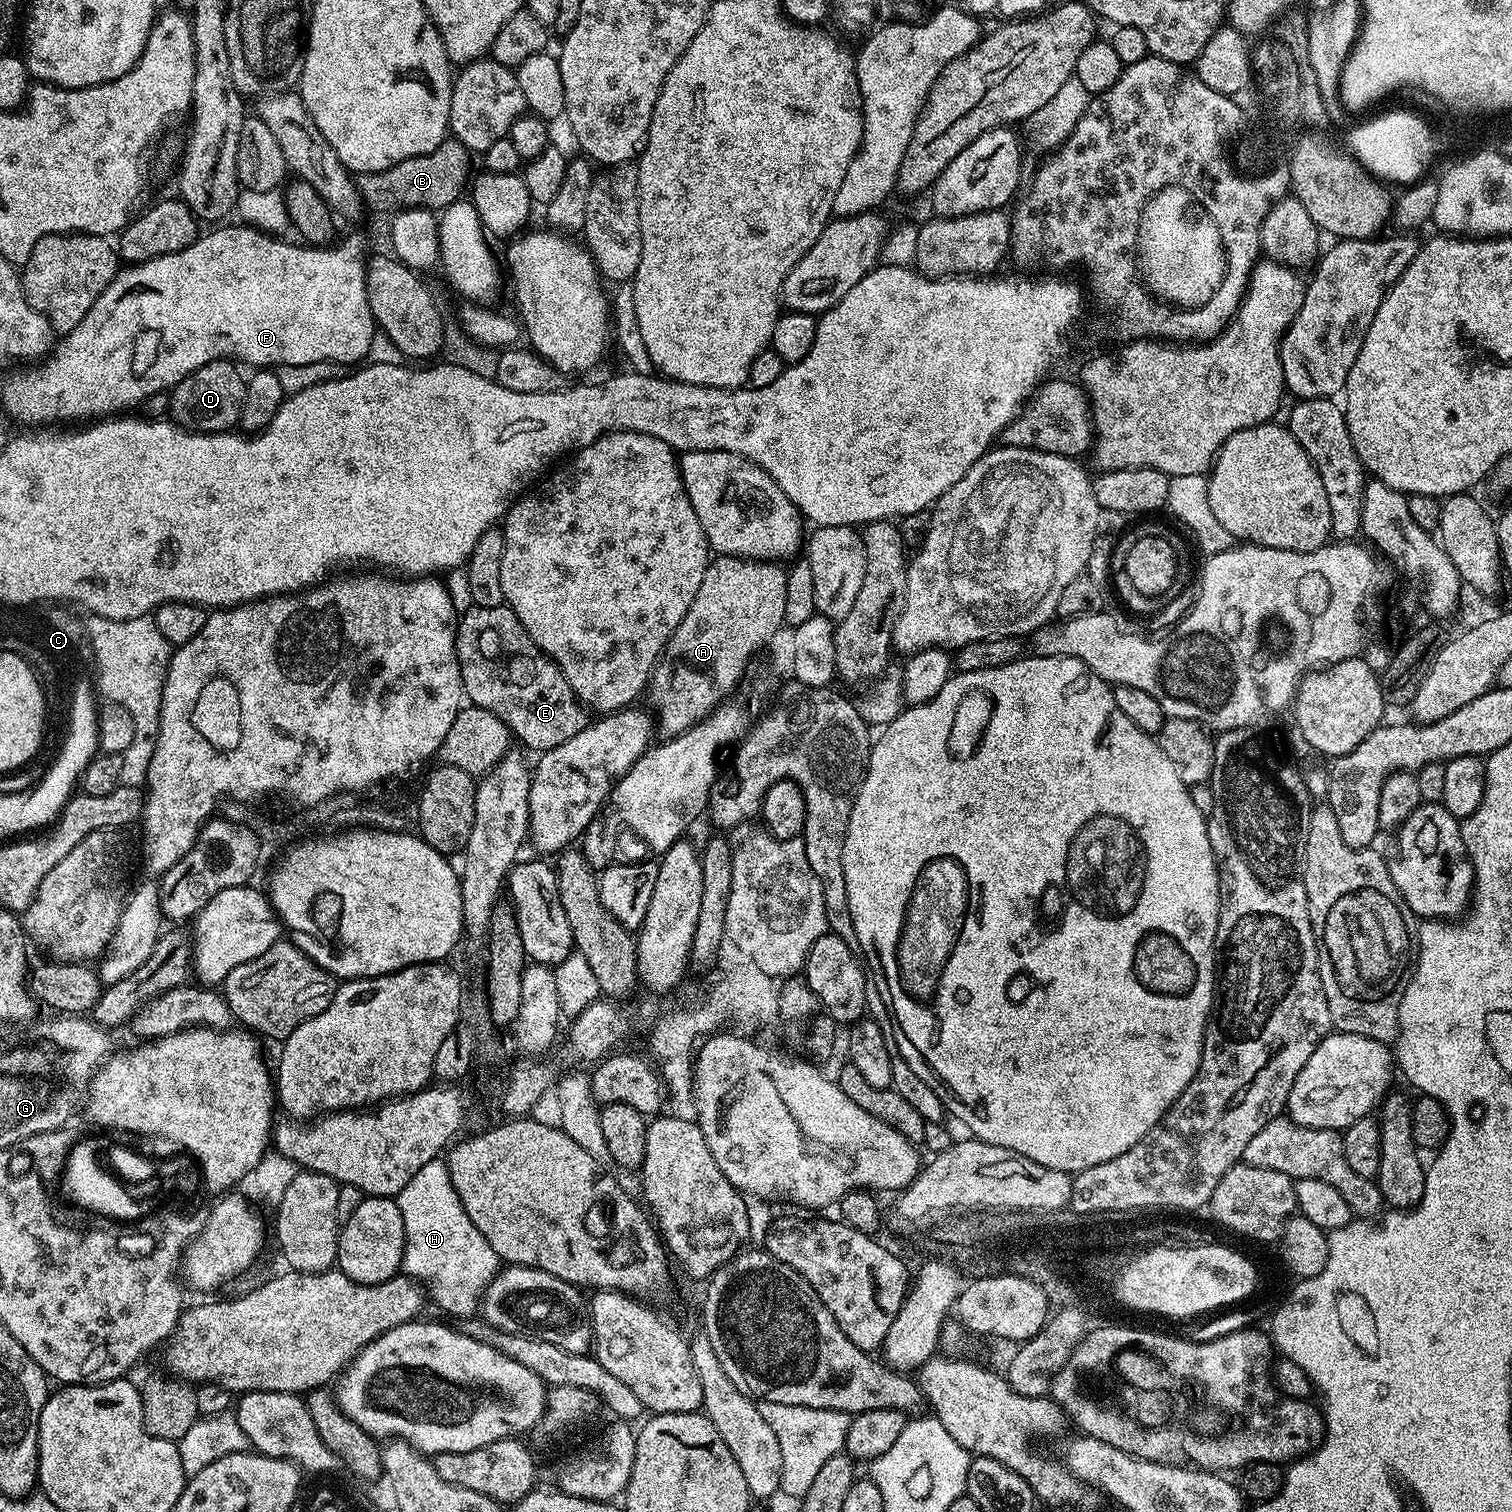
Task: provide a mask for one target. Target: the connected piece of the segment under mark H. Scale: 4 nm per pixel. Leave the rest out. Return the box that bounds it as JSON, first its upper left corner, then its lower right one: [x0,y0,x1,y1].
[395,1158,502,1318]

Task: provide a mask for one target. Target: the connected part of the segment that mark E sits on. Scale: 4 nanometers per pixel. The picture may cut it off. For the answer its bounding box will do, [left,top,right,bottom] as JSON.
[456,604,584,753]

